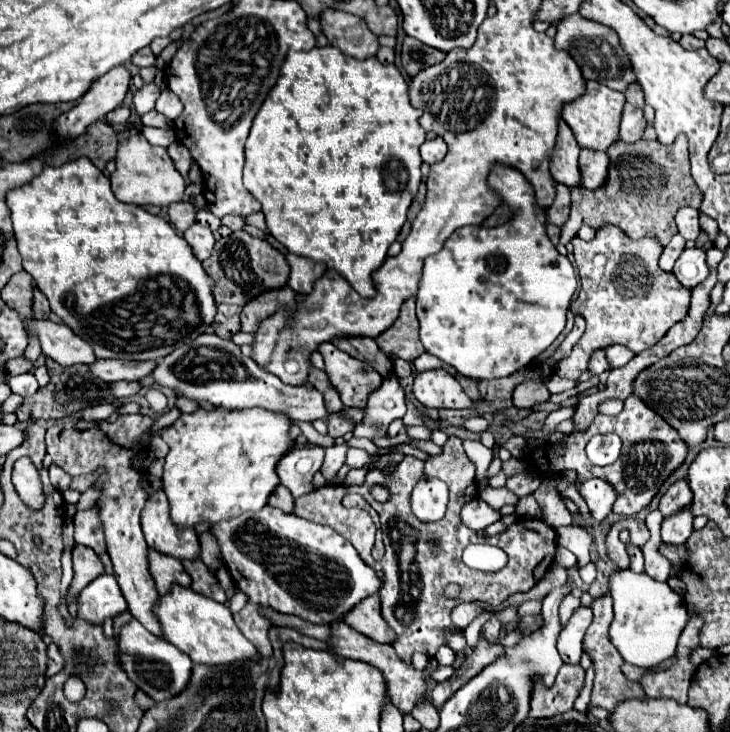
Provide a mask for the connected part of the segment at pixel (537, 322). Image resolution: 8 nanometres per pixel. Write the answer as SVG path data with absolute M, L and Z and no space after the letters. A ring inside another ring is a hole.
M497 166L489 174L489 186L501 194L505 204L515 208L515 220L497 228L464 226L453 232L445 248L425 260L417 298L417 318L425 350L473 380L511 376L545 352L563 332L567 310L577 288L571 262L557 252L545 234L547 214L535 206L529 182L521 178L517 170Z

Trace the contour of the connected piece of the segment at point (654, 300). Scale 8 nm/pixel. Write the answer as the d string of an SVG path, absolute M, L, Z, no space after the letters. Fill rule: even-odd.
M603 226L591 242L575 238L573 246L575 264L581 276L581 292L571 304L571 312L579 314L587 322L587 328L573 352L557 364L557 374L561 378L579 380L595 350L623 344L639 354L657 344L667 330L689 312L691 292L685 290L671 272L659 268L663 248L657 238L631 240L615 226Z

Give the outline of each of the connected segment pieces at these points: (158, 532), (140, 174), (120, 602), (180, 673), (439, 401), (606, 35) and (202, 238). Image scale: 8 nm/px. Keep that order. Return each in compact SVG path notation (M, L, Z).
M157 492L147 500L141 512L141 526L149 548L177 560L199 558L199 540L195 530L179 528L175 522L171 522L165 492Z
M143 134L123 138L117 148L117 170L111 174L111 188L119 202L125 204L155 204L155 206L169 206L173 202L179 202L185 192L185 180L175 170L173 160L169 158L167 150L161 146L151 146Z
M103 574L85 586L79 594L79 618L103 624L105 618L115 618L127 610L127 602L121 594L121 588L115 576Z
M137 620L127 622L123 626L123 630L117 634L117 648L119 648L121 668L125 670L129 680L139 690L149 694L155 702L173 698L187 686L193 662L189 662L189 658L181 650L177 650L173 644L169 644L167 640L161 640L161 638L153 636L149 630L145 630Z
M443 368L419 372L413 382L413 394L425 408L473 408L461 384Z
M571 14L557 24L555 46L559 50L567 50L573 56L573 60L581 66L581 72L587 80L601 82L619 92L625 92L633 82L637 82L637 76L633 74L633 66L631 66L629 58L625 56L625 52L621 50L617 32L611 30L609 26L591 22L591 20L583 18L581 14Z
M193 224L191 228L187 228L183 232L183 238L187 240L187 244L191 246L193 254L197 256L197 260L207 260L209 254L213 252L213 246L215 246L215 238L213 238L213 232L201 224Z

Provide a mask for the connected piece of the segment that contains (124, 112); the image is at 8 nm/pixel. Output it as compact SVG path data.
M119 106L115 112L111 112L107 118L111 124L125 124L127 118L131 116L131 108L129 106Z

